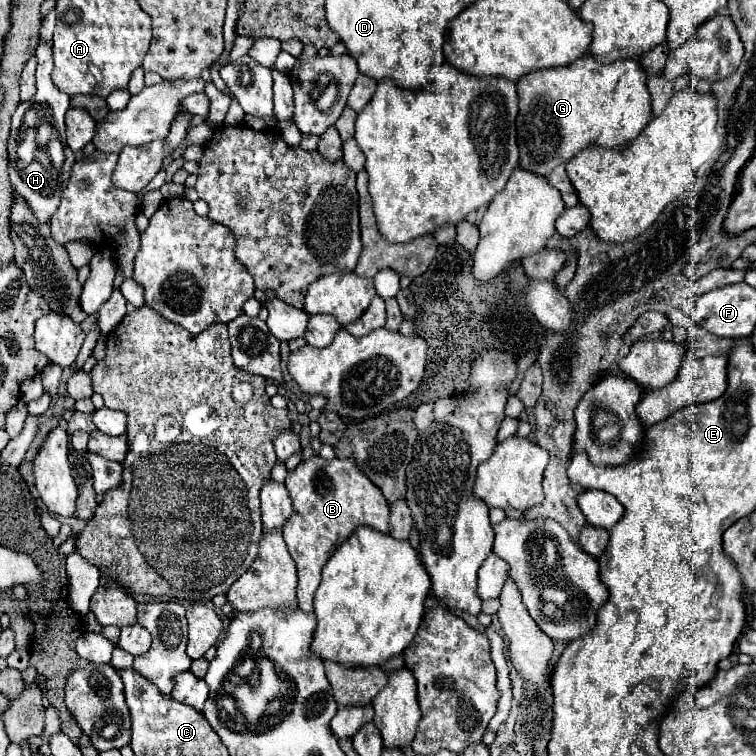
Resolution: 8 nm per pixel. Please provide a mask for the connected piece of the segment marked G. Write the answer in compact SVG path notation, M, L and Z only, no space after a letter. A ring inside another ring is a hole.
M585 54L581 58L577 58L575 62L567 64L567 66L557 66L557 68L543 68L543 70L533 70L527 72L519 82L517 82L517 94L519 94L519 116L517 116L517 144L519 144L519 152L521 152L521 160L519 166L523 170L535 172L539 176L549 176L549 172L553 172L555 166L559 164L567 164L579 150L589 148L589 146L623 146L629 140L637 138L639 132L645 128L645 124L649 124L649 120L653 118L651 112L651 94L647 92L647 72L641 70L641 64L637 60L617 60L613 64L599 64L591 54Z

